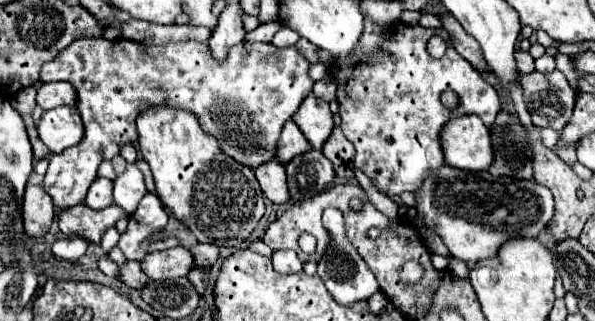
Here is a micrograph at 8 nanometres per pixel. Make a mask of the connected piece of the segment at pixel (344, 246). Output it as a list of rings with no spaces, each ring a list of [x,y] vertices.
[[[326,209],[322,215],[322,223],[330,233],[330,245],[324,251],[324,259],[318,261],[318,277],[324,281],[326,289],[334,295],[340,305],[352,305],[354,301],[368,299],[372,293],[378,291],[378,281],[374,273],[368,269],[364,259],[358,255],[356,247],[348,241],[342,213],[336,209]]]

